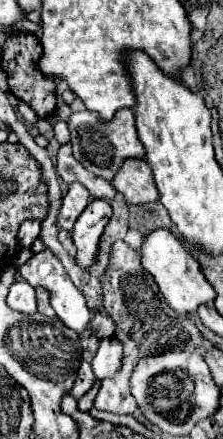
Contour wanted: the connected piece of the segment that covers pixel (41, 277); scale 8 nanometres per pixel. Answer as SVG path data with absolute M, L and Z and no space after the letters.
M43 250L39 254L33 254L29 262L25 262L21 268L19 268L19 276L25 278L31 286L43 286L49 290L51 294L51 306L53 310L57 312L57 318L71 330L75 330L77 334L81 334L83 330L87 330L89 326L89 320L91 320L91 312L85 304L85 298L83 294L73 286L73 282L69 280L69 276L65 274L61 262L51 254L51 250Z

